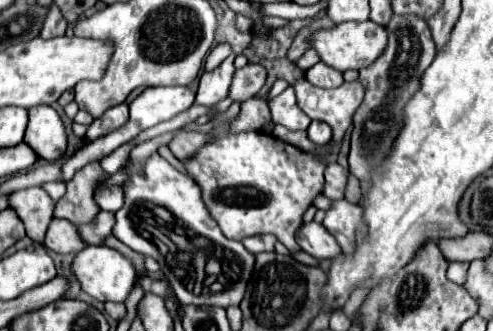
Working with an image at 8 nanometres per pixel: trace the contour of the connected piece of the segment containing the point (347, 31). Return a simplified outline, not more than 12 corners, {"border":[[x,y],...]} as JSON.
{"border":[[371,20],[313,34],[321,62],[339,72],[367,68],[387,44]]}

